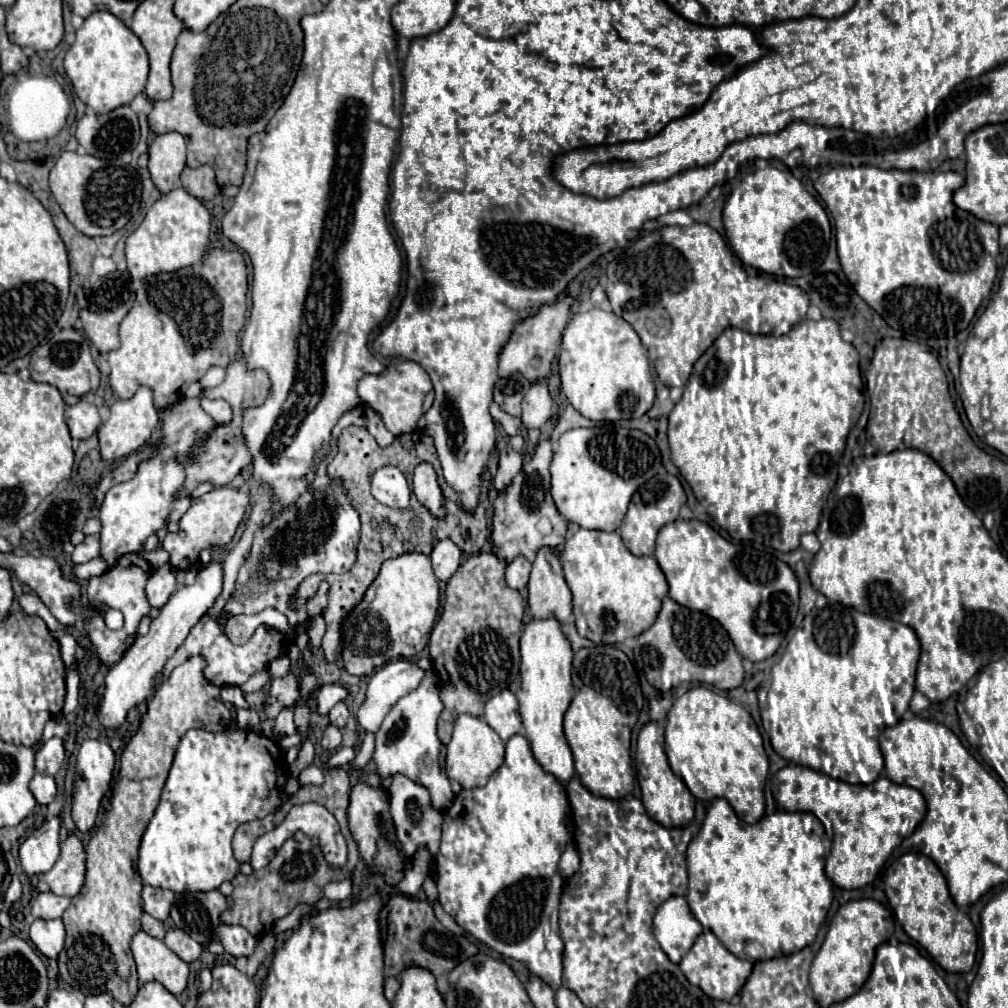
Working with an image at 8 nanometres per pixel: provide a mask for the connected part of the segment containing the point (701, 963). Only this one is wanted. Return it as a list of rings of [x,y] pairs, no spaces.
[[[703,930],[699,938],[695,940],[693,948],[687,952],[687,956],[679,964],[681,972],[687,976],[687,980],[695,986],[699,986],[709,998],[715,1000],[731,1000],[745,984],[747,976],[751,974],[753,964],[749,960],[741,960],[735,954],[731,954],[711,930]]]

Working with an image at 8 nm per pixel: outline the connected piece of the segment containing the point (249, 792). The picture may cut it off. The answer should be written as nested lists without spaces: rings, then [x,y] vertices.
[[[189,730],[177,746],[161,802],[141,838],[137,872],[143,878],[143,884],[173,892],[209,892],[219,888],[221,882],[233,880],[233,876],[240,872],[240,864],[234,857],[231,845],[235,830],[245,822],[265,818],[275,812],[281,790],[287,782],[287,770],[283,770],[283,776],[277,774],[277,758],[273,754],[279,758],[281,772],[281,750],[267,736],[249,730],[235,730],[231,734]]]

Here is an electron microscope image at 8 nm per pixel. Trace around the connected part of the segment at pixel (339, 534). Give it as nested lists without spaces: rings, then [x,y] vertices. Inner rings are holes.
[[[359,404],[351,412],[343,414],[331,434],[331,448],[320,461],[315,472],[315,480],[307,488],[303,496],[299,496],[297,504],[293,504],[287,512],[283,512],[277,520],[267,524],[261,532],[255,534],[251,556],[241,566],[237,588],[231,600],[225,606],[225,614],[255,614],[265,610],[267,606],[283,612],[291,622],[301,622],[301,612],[295,610],[295,598],[301,582],[311,574],[331,574],[331,572],[347,572],[357,558],[357,542],[361,532],[359,514],[351,508],[345,492],[339,488],[337,480],[327,476],[327,467],[337,453],[338,438],[345,426],[361,426],[367,428],[369,434],[385,448],[393,442],[393,434],[381,426],[381,418],[373,408]]]

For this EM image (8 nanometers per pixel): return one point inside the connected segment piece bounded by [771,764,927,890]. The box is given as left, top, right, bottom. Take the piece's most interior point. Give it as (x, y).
(869, 820)

